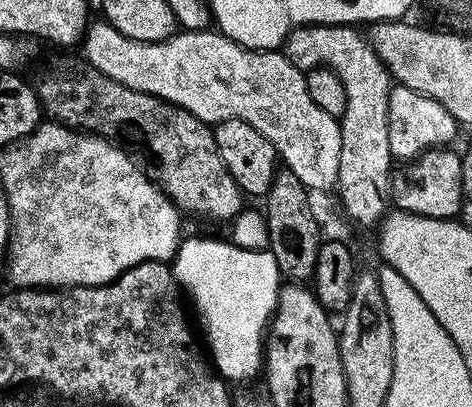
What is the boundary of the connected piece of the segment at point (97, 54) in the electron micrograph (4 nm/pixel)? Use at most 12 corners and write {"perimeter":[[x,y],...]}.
{"perimeter":[[105,18],[85,63],[211,126],[256,126],[315,193],[342,126],[278,50],[217,30],[143,42]]}

